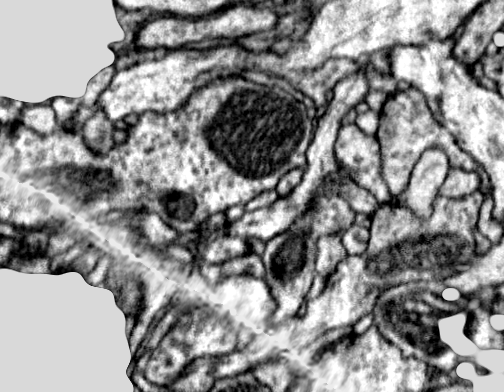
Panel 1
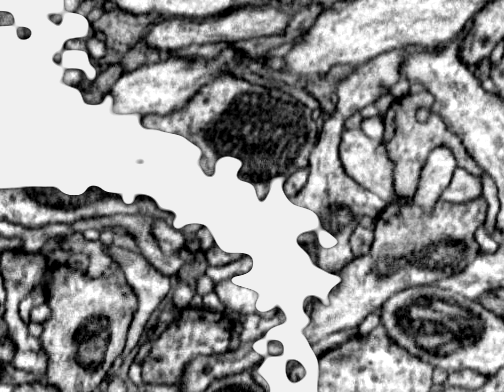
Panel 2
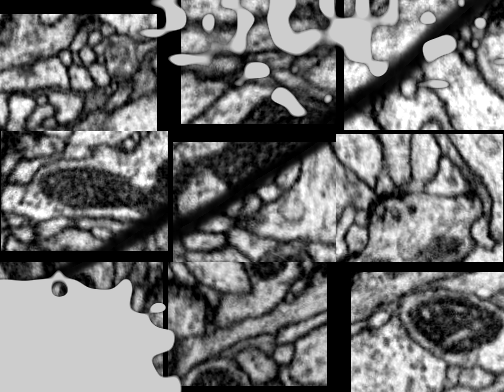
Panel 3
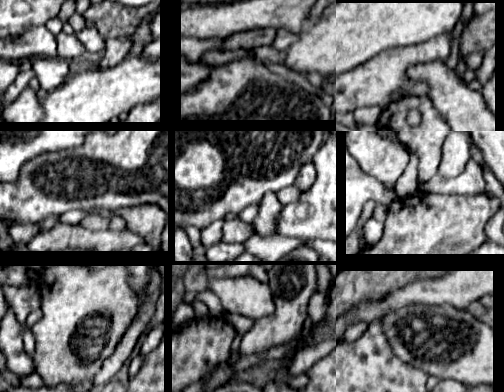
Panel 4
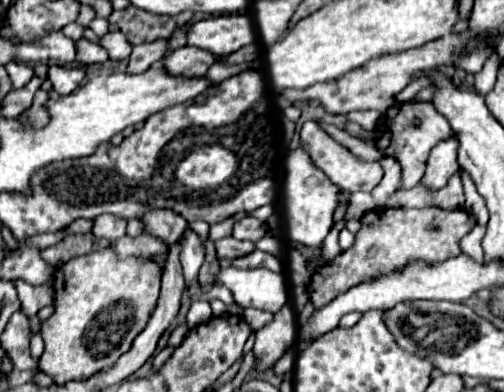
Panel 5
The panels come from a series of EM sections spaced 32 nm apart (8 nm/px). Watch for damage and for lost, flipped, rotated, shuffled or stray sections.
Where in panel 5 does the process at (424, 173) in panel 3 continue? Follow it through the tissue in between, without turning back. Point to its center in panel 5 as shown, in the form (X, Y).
(442, 162)

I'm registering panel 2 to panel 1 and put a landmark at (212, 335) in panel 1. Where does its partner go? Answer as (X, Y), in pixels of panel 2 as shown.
(207, 333)

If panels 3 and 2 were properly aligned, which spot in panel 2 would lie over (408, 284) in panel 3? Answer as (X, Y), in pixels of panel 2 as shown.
(396, 283)

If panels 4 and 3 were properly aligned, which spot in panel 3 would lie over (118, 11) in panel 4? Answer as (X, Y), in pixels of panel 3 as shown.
(125, 46)

